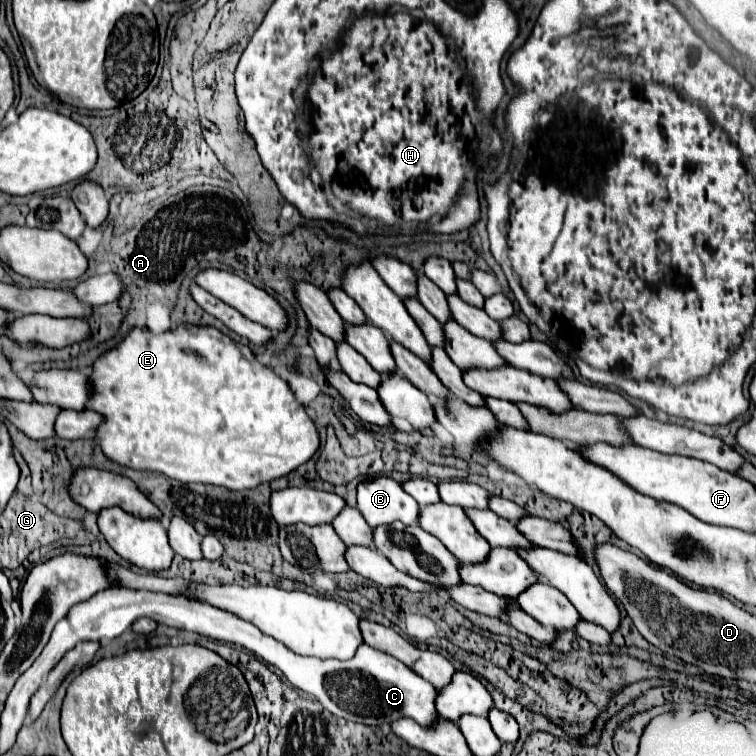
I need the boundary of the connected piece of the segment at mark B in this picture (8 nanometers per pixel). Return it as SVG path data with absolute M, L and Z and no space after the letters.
M374 477L358 485L358 509L372 529L402 521L414 525L420 515L418 503L392 477Z

